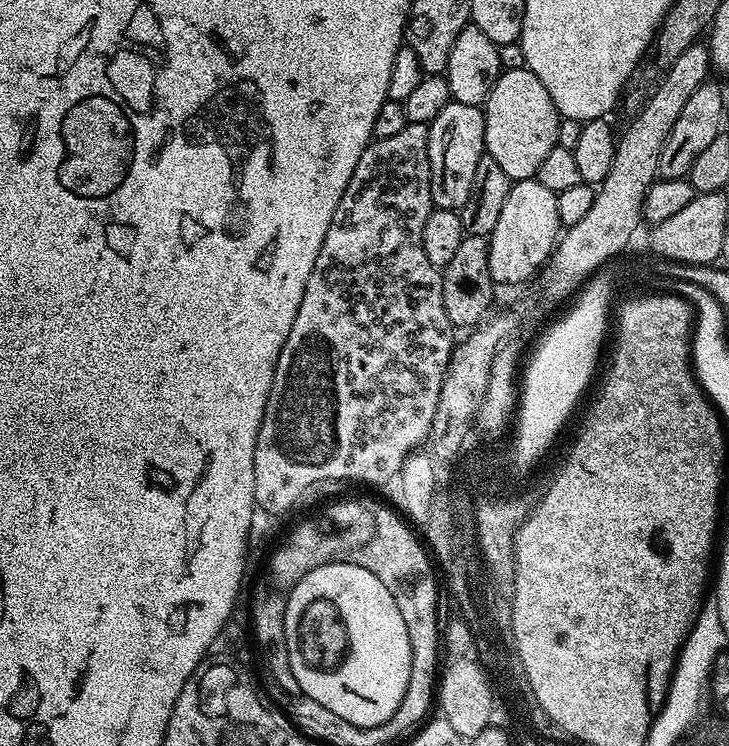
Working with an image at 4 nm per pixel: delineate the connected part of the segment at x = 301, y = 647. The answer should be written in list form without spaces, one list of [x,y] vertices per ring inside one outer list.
[[[337,558],[314,568],[293,585],[284,602],[284,629],[290,667],[305,697],[326,706],[338,718],[346,718],[359,728],[379,728],[395,717],[398,706],[408,696],[412,651],[410,634],[394,594],[382,586],[382,578],[360,564]]]

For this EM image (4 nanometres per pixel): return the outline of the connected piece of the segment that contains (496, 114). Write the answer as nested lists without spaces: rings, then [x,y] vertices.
[[[528,68],[504,70],[498,82],[494,82],[482,107],[486,126],[485,153],[492,156],[498,166],[502,166],[502,171],[513,182],[533,179],[546,154],[558,146],[556,139],[562,119],[550,94],[546,94],[546,86],[542,86],[542,82],[538,82],[538,78]]]

